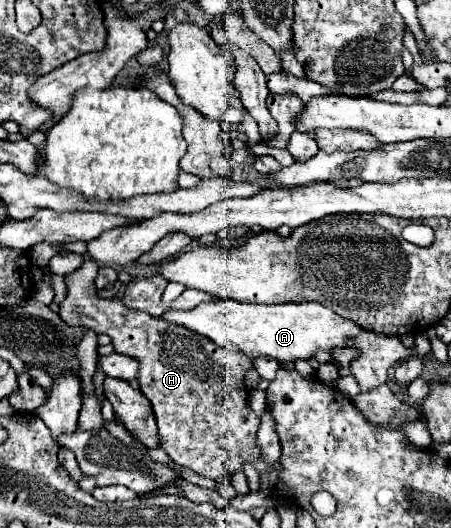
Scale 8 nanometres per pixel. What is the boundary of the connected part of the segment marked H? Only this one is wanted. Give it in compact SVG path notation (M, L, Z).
M88 258L82 264L82 268L64 278L68 286L68 296L60 304L58 314L70 326L84 326L92 328L96 334L108 334L112 338L114 352L138 360L140 370L136 380L140 382L142 394L150 400L154 408L158 420L158 432L162 436L162 450L172 458L172 462L212 480L216 476L222 476L224 472L240 472L246 462L254 464L258 474L266 474L268 464L264 464L260 448L256 444L256 432L260 420L248 406L248 392L244 392L244 374L252 368L252 360L244 356L238 348L222 348L218 344L212 344L212 340L208 340L206 336L188 332L178 324L168 324L168 320L154 318L142 310L132 310L120 298L100 298L95 292L92 278L96 276L96 272L98 264Z

